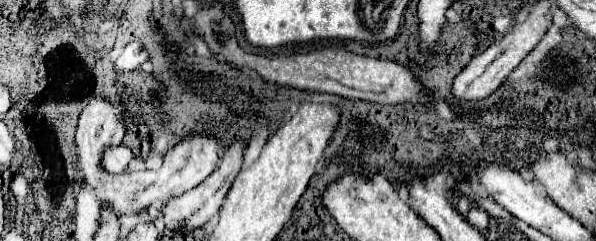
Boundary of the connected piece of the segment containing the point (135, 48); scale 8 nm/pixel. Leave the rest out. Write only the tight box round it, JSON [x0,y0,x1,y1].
[115,41,147,73]

